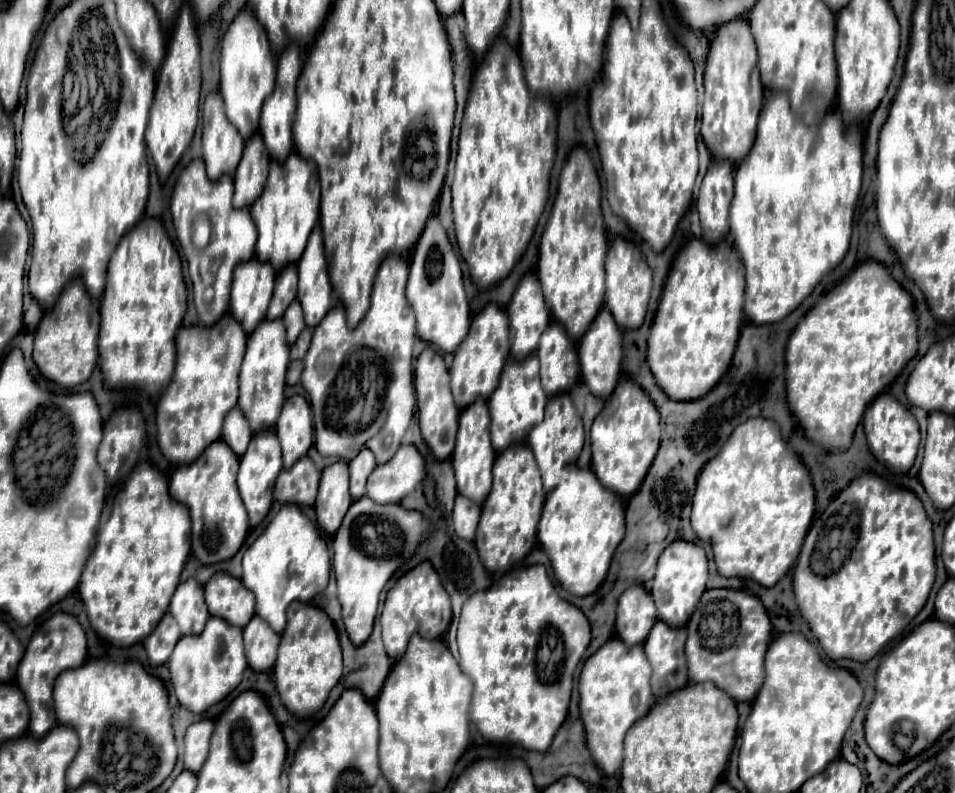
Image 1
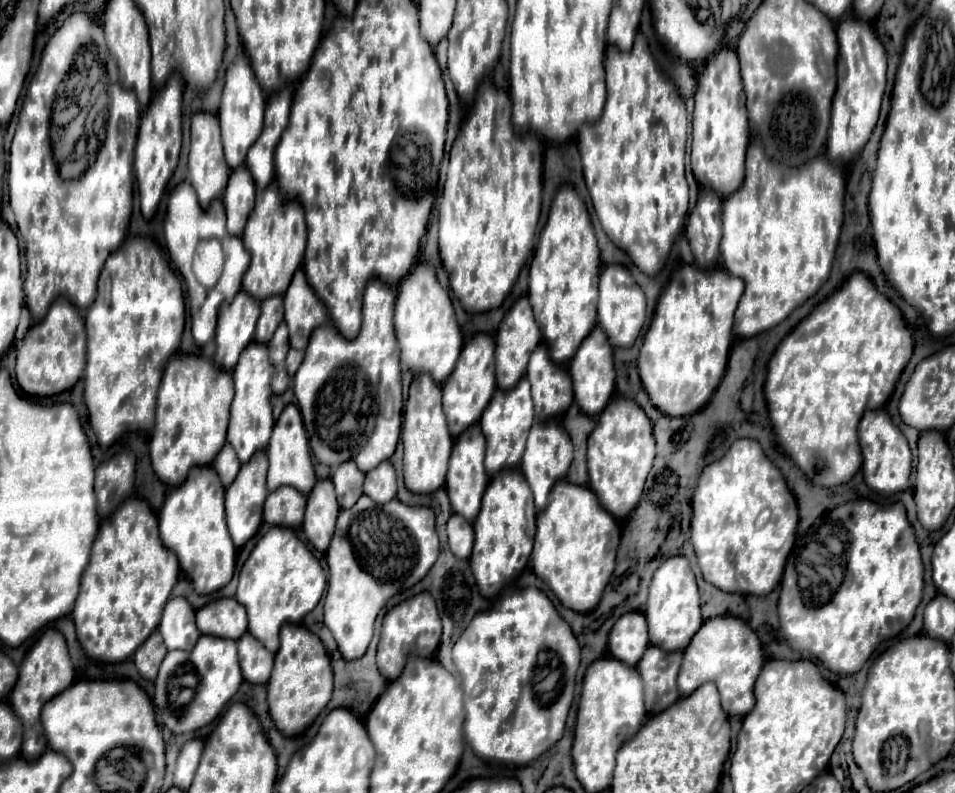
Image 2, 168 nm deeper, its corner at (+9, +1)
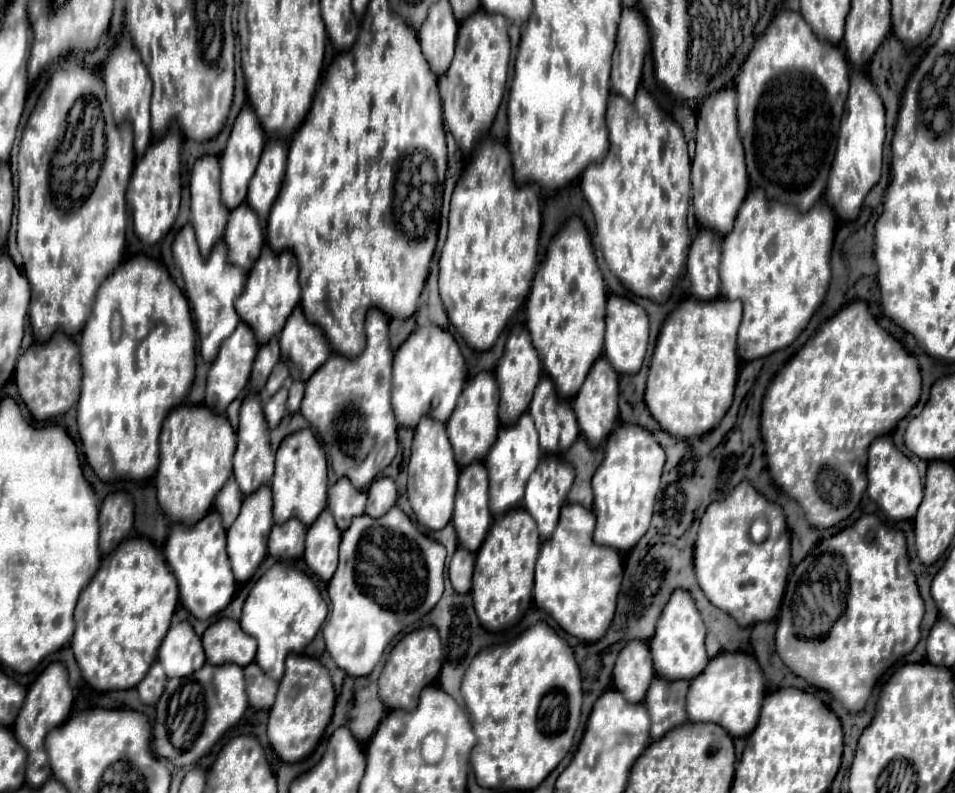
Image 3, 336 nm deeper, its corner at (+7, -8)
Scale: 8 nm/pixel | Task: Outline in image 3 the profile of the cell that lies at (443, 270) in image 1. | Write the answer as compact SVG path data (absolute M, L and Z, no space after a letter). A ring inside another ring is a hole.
M434 323L416 327L394 355L392 409L398 423L414 429L420 417L426 413L432 413L434 419L446 423L448 415L452 415L452 407L456 407L456 399L464 387L464 379L464 357L450 331Z

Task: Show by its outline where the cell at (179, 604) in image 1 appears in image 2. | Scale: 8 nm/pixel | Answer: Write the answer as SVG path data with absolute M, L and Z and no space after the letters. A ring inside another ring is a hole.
M182 596L168 600L158 630L168 650L190 652L194 648L194 642L200 638L194 622L194 610Z

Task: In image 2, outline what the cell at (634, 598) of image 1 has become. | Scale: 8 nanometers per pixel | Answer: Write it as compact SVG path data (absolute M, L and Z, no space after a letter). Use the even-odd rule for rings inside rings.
M630 612L618 618L610 632L608 652L612 658L624 662L626 666L636 666L642 654L650 646L646 618L642 612Z

